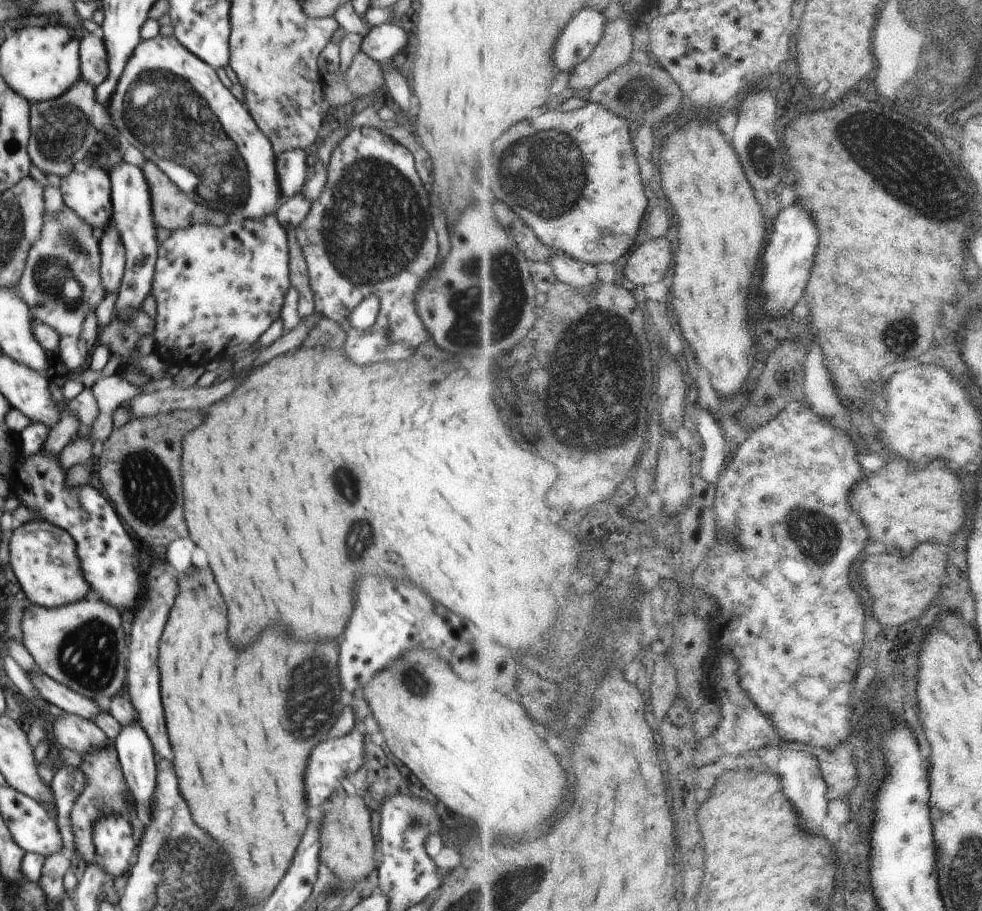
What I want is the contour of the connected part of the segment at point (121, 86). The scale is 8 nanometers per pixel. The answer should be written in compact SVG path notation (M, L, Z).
M158 35L151 39L144 39L134 49L132 56L128 59L123 73L117 82L115 91L111 96L111 101L107 104L107 114L111 116L111 125L117 130L124 145L132 145L143 152L146 161L152 162L155 166L162 169L162 172L178 186L193 201L207 203L207 208L224 212L230 220L239 221L240 219L261 220L268 214L275 213L278 199L282 198L278 174L276 171L276 154L273 151L268 137L258 128L256 121L252 118L249 110L243 102L240 102L232 91L224 86L220 81L216 69L213 69L207 62L198 58L192 51L189 51L174 35Z

